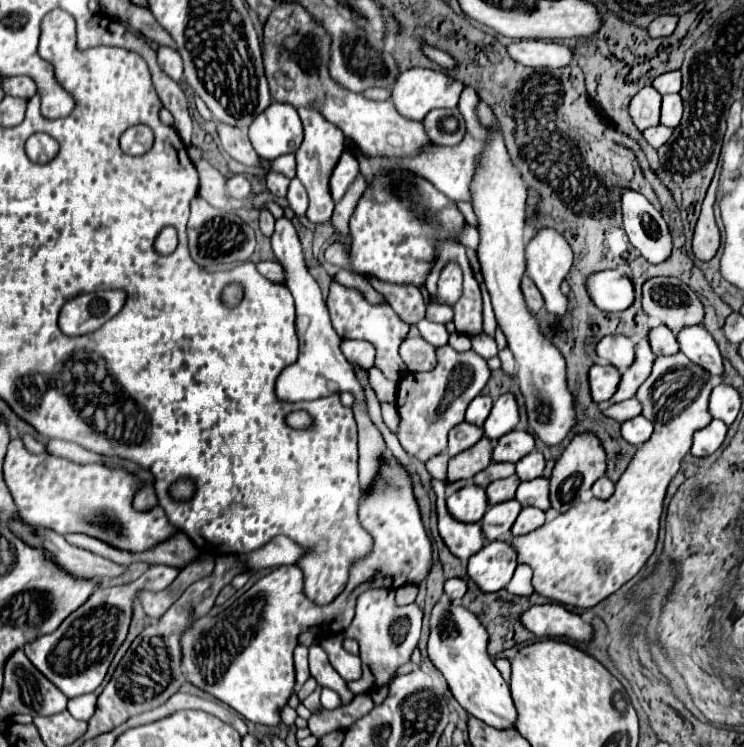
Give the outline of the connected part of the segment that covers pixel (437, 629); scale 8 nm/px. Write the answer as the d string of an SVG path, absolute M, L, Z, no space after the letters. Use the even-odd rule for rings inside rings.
M446 599L438 601L430 613L430 637L426 643L426 653L430 663L446 679L454 699L468 711L468 715L478 717L486 725L496 729L508 729L514 725L516 709L512 705L508 683L502 679L500 671L494 667L492 659L486 653L488 631L462 605L450 603Z

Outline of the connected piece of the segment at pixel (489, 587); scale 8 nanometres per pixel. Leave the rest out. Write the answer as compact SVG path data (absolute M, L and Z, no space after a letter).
M508 541L486 543L480 553L470 557L468 575L486 593L504 589L516 569L516 549Z

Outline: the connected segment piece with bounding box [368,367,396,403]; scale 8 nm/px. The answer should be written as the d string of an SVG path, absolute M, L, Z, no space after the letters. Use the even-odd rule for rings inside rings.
M370 367L370 385L372 385L372 389L376 391L376 397L380 399L380 401L390 401L390 403L394 403L394 399L396 399L396 389L394 389L394 385L390 383L390 381L386 381L386 377L382 375L382 371L378 369L378 367Z

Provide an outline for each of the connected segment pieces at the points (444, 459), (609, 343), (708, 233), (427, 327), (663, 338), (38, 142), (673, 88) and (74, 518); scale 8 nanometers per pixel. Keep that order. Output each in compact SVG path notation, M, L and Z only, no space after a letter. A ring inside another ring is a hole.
M444 453L444 455L436 455L436 459L428 459L426 469L428 469L428 473L430 473L434 479L444 481L444 483L448 485L448 489L450 489L450 491L454 491L454 489L458 489L458 487L454 487L454 483L448 483L448 479L446 479L448 459L450 459L450 457L448 457L448 453Z
M606 335L598 341L596 355L624 373L634 361L634 343L622 335Z
M718 177L708 187L706 199L702 203L702 211L698 217L698 223L694 227L694 237L692 237L692 253L700 261L710 261L720 245L720 231L714 221L714 211L712 205L716 201L716 187L718 187Z
M420 319L420 323L416 323L416 327L418 327L420 335L422 335L428 343L432 343L434 347L440 347L440 345L446 345L446 343L448 343L448 331L446 331L444 325L432 323L432 321L428 321L428 319Z
M664 325L650 329L648 341L650 341L650 349L654 355L674 355L678 351L678 341L674 333Z
M46 133L30 135L26 141L26 155L34 163L48 163L56 153L58 153L58 143Z
M668 71L660 77L656 77L652 81L652 87L662 93L662 95L668 95L668 93L678 93L680 91L680 71Z
M14 439L8 445L4 459L4 481L14 497L18 515L30 523L60 535L84 533L112 543L114 547L130 549L130 529L132 529L132 551L144 551L156 543L160 537L154 537L144 543L144 535L172 535L172 527L166 519L166 513L160 507L154 507L146 513L138 513L132 507L132 497L138 485L138 479L126 469L106 467L106 465L74 465L68 459L54 457L50 453L32 455L24 449L22 439Z

